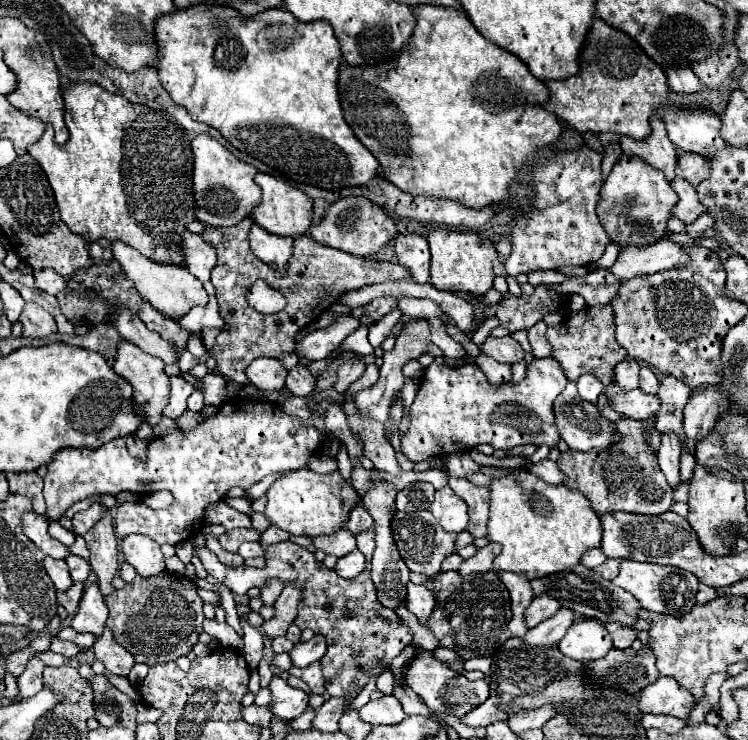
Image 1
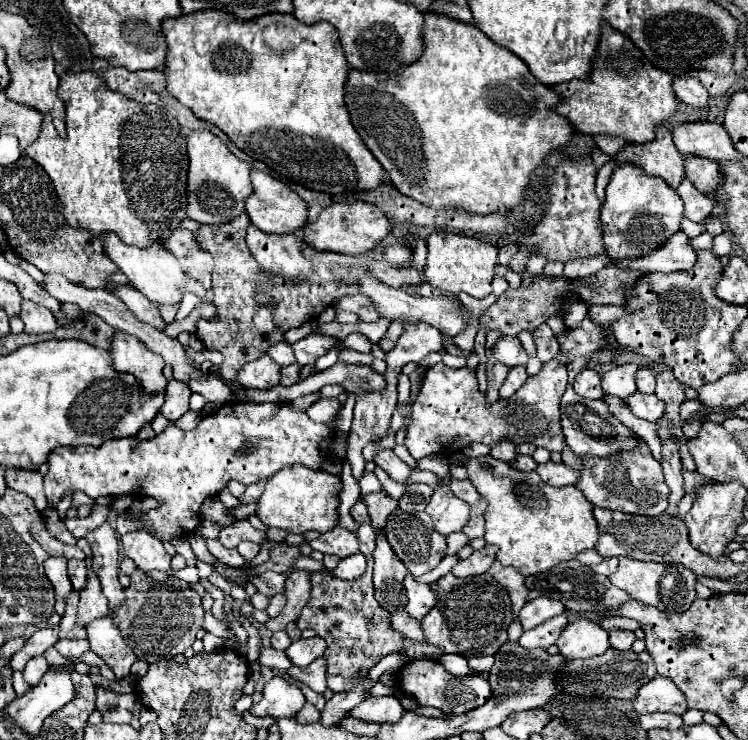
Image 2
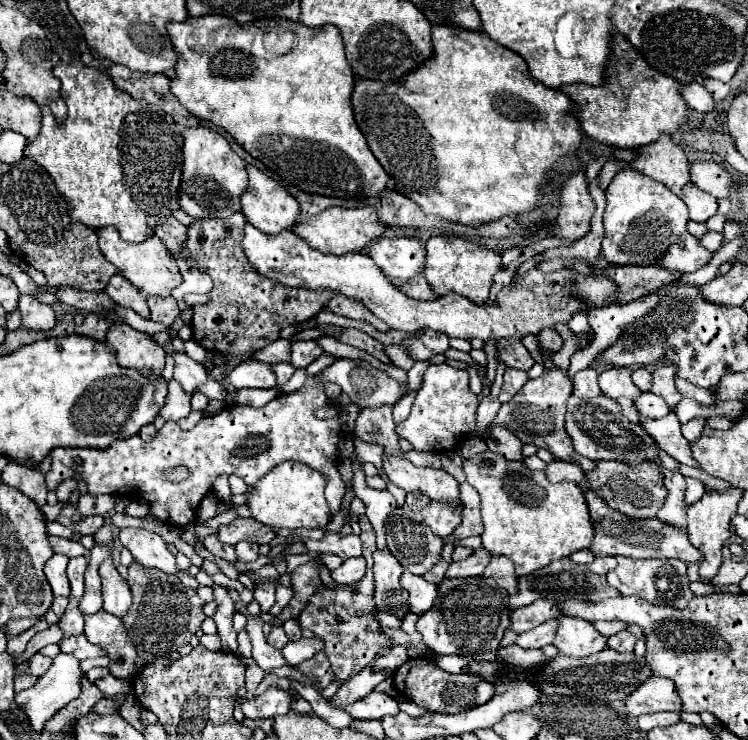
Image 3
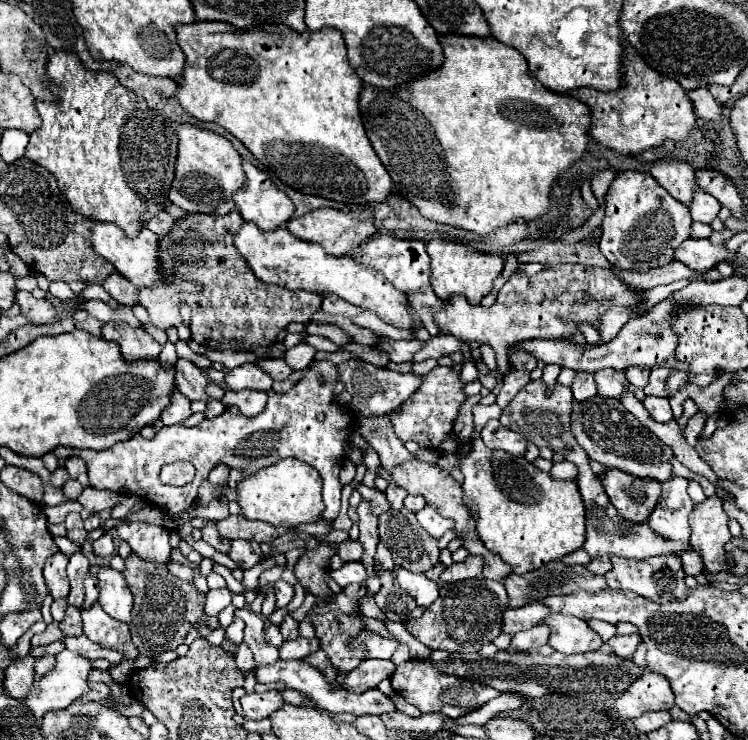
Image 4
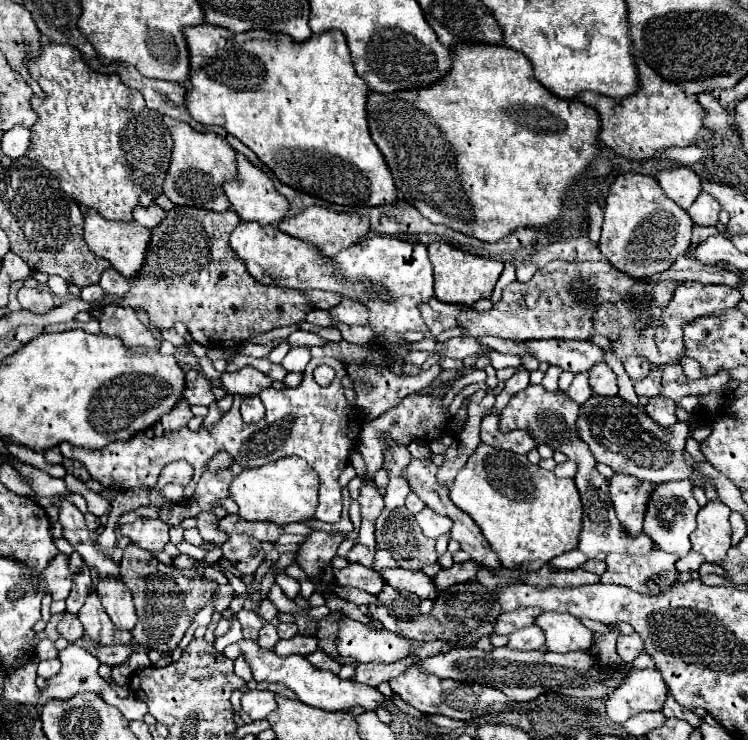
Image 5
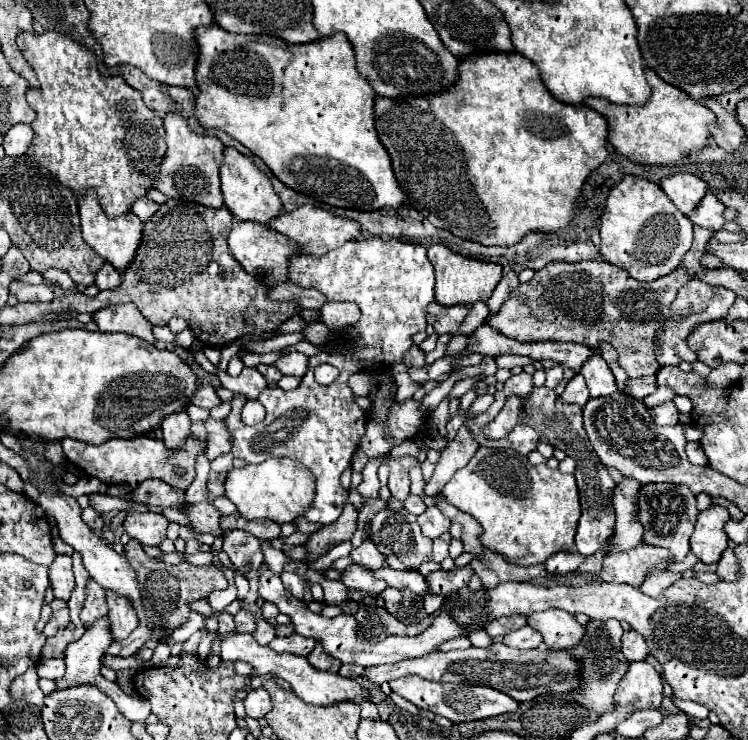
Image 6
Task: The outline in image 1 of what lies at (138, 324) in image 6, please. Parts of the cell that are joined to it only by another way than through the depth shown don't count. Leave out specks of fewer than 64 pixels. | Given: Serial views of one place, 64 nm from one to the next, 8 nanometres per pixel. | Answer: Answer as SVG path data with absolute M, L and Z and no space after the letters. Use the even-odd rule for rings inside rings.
M130 342L120 344L118 348L118 356L112 364L112 368L132 384L134 394L132 394L132 402L134 402L134 410L142 414L144 422L154 428L160 420L162 420L162 410L168 404L168 394L170 394L170 380L164 372L164 362L156 356L148 356L146 352L142 352L140 348L136 348Z

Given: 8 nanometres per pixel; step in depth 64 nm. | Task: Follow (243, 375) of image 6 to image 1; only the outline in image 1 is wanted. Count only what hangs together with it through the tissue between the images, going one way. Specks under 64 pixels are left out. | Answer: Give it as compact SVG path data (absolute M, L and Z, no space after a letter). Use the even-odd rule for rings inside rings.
M256 358L252 360L252 364L246 368L246 376L250 380L250 384L254 384L256 388L264 390L264 392L272 392L272 390L282 390L288 370L284 368L284 364L278 358Z

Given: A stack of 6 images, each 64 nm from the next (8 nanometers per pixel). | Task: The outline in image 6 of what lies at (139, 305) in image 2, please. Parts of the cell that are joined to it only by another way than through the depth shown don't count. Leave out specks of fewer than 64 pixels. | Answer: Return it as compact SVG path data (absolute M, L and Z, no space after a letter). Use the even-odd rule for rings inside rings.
M104 264L98 272L96 272L96 282L94 282L100 290L112 290L120 286L120 272L116 268L112 268L112 264Z

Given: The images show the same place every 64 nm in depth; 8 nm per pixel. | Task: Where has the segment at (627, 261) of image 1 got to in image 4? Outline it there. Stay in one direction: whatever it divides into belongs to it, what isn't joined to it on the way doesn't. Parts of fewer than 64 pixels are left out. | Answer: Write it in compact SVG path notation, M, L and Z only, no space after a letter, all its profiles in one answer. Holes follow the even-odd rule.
M688 238L680 248L676 248L676 262L684 262L692 270L710 270L718 262L732 258L728 250L724 250L724 244L712 244L708 238L696 240Z

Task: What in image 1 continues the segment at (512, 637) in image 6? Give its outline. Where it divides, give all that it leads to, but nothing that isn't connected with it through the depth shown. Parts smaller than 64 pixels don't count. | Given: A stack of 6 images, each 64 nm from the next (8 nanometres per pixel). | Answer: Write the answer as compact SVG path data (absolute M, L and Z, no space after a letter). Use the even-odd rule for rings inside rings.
M560 608L560 612L556 612L552 618L540 622L538 626L530 628L530 632L524 636L524 640L530 646L552 646L558 644L560 638L566 634L568 626L576 620L574 612L568 608Z

